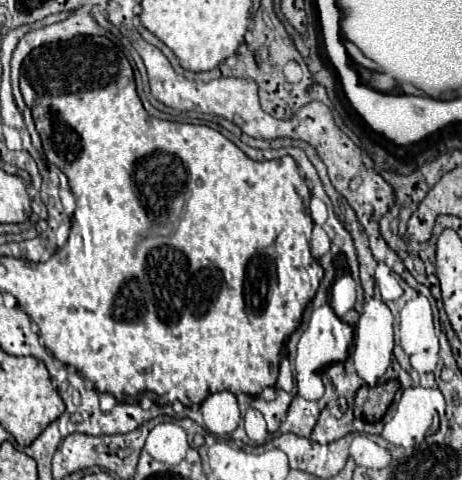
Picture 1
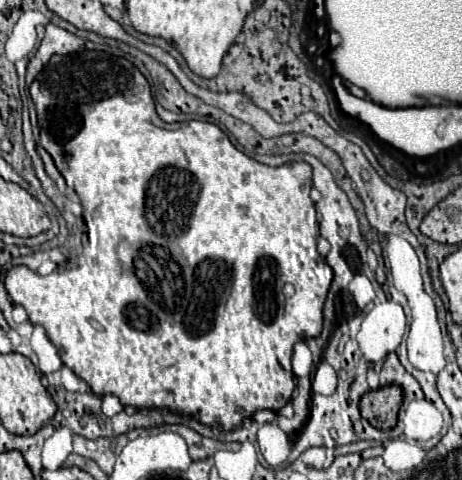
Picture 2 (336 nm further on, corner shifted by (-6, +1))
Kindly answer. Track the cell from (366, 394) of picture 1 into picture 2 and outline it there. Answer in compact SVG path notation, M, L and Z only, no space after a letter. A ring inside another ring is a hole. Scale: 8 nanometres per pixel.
M387 385L377 391L369 391L361 397L359 409L361 415L381 431L387 431L395 427L397 423L397 413L401 409L403 401L403 389L397 385Z

